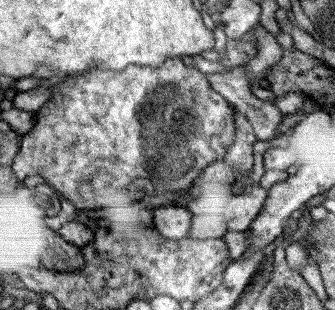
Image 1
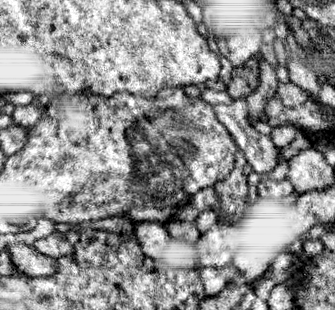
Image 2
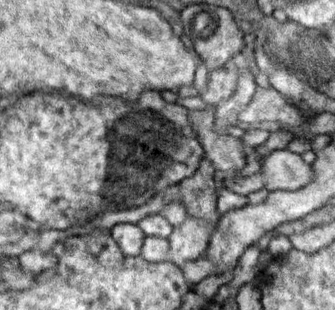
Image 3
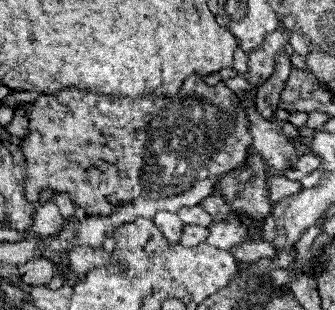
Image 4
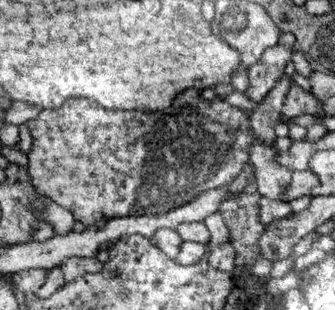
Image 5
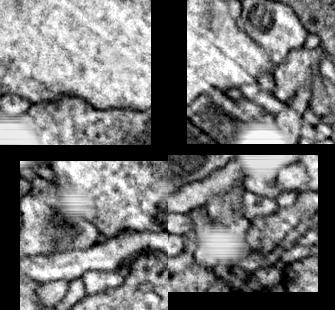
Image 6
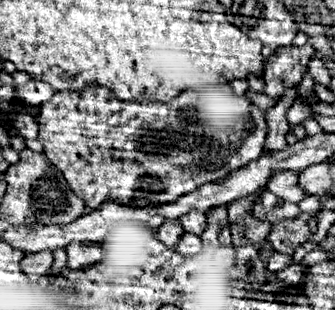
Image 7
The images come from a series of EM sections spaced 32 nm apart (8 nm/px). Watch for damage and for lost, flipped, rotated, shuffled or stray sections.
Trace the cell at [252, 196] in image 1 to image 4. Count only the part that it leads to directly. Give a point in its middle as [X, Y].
[224, 236]

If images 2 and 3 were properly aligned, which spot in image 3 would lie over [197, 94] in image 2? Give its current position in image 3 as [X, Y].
[171, 97]

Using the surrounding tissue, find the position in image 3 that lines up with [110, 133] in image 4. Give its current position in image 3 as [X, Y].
[73, 143]

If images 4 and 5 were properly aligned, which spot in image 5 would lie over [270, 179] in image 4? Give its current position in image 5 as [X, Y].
[263, 199]

